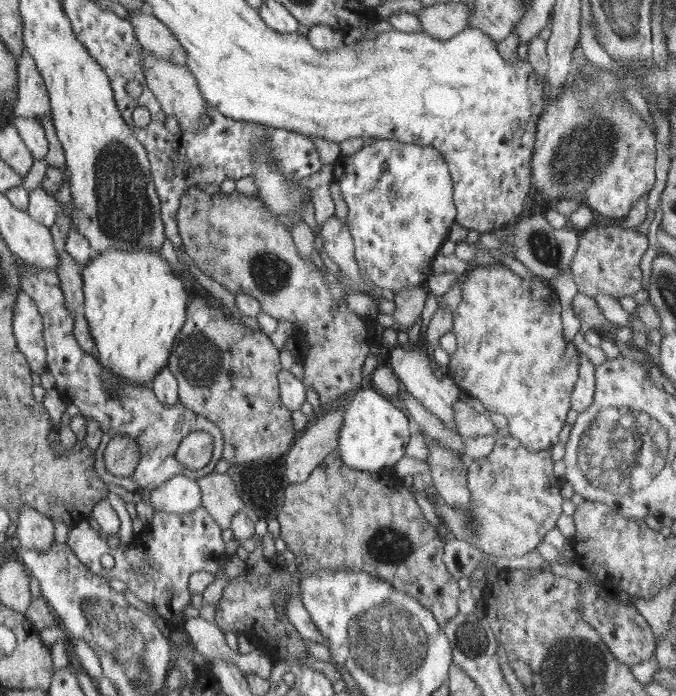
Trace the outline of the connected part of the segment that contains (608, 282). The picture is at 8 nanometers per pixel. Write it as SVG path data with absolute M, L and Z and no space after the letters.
M594 225L588 228L580 233L578 248L570 263L570 269L577 289L580 293L591 297L597 294L610 294L612 298L619 300L622 296L633 296L638 290L642 289L640 260L642 260L646 250L648 250L648 238L640 234L637 229L621 228L618 226L608 226L608 228L605 228L601 225Z

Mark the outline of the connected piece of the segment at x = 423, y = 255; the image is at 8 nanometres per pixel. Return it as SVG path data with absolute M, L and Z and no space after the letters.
M374 139L370 146L363 146L359 153L353 156L340 156L336 163L333 164L333 181L340 186L340 192L349 208L346 225L349 228L350 235L355 244L355 257L359 266L361 277L368 283L380 286L380 288L396 292L397 290L407 289L410 287L418 287L419 284L429 279L431 262L436 254L440 254L441 246L444 242L448 242L449 234L452 234L452 226L456 226L456 218L458 217L458 207L455 205L454 179L448 170L447 163L444 162L443 156L435 147L418 146L418 144L408 145L394 139Z

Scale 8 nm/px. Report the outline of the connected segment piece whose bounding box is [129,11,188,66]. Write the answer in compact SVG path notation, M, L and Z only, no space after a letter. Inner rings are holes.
M149 11L129 12L129 21L134 27L135 37L143 48L159 58L185 66L187 51L179 39L172 34L170 27L160 22Z

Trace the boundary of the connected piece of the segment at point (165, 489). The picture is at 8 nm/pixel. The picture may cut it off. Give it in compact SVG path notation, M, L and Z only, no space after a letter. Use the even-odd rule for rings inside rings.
M175 472L163 484L146 493L153 509L188 514L202 505L201 488L197 479L187 472Z

